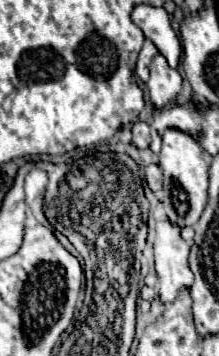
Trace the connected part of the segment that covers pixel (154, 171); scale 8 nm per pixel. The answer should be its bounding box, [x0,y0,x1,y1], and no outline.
[146,164,162,192]

